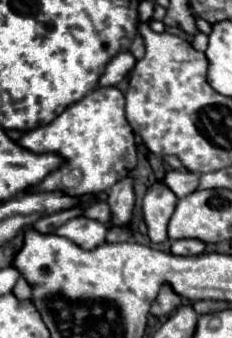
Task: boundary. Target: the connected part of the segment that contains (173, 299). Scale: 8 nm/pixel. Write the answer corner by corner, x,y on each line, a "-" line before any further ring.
163,284
159,290
159,296
155,298
155,302
151,306
151,314
153,316
171,314
179,304
181,304
181,296
169,284

